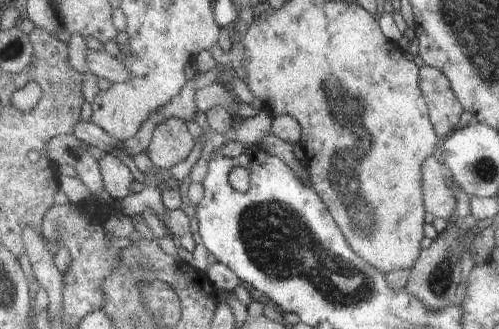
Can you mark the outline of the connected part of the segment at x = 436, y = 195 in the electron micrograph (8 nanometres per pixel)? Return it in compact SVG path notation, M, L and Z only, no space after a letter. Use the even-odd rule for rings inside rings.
M429 156L422 165L422 187L425 207L435 218L447 220L454 215L455 196L446 183L446 166L436 157Z

